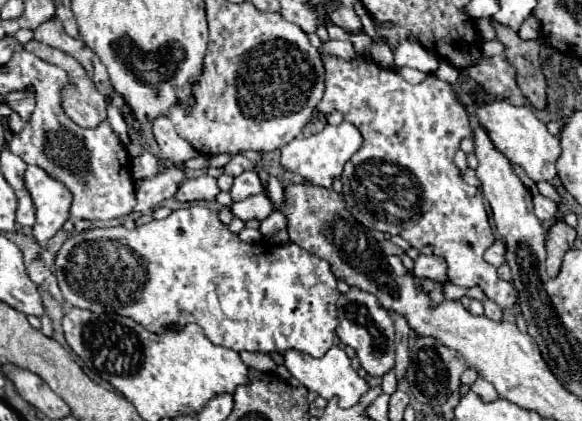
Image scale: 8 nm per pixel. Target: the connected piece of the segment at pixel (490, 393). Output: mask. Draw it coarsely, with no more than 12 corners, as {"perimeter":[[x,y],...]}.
{"perimeter":[[476,379],[472,391],[486,403],[500,399],[498,391],[486,379]]}

